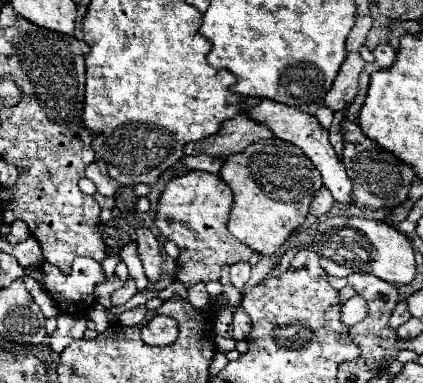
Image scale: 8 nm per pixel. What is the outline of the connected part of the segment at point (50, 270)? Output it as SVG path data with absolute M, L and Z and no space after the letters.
M75 258L71 274L63 276L51 262L41 264L43 286L63 314L83 316L93 304L93 288L105 280L103 268L91 258Z

